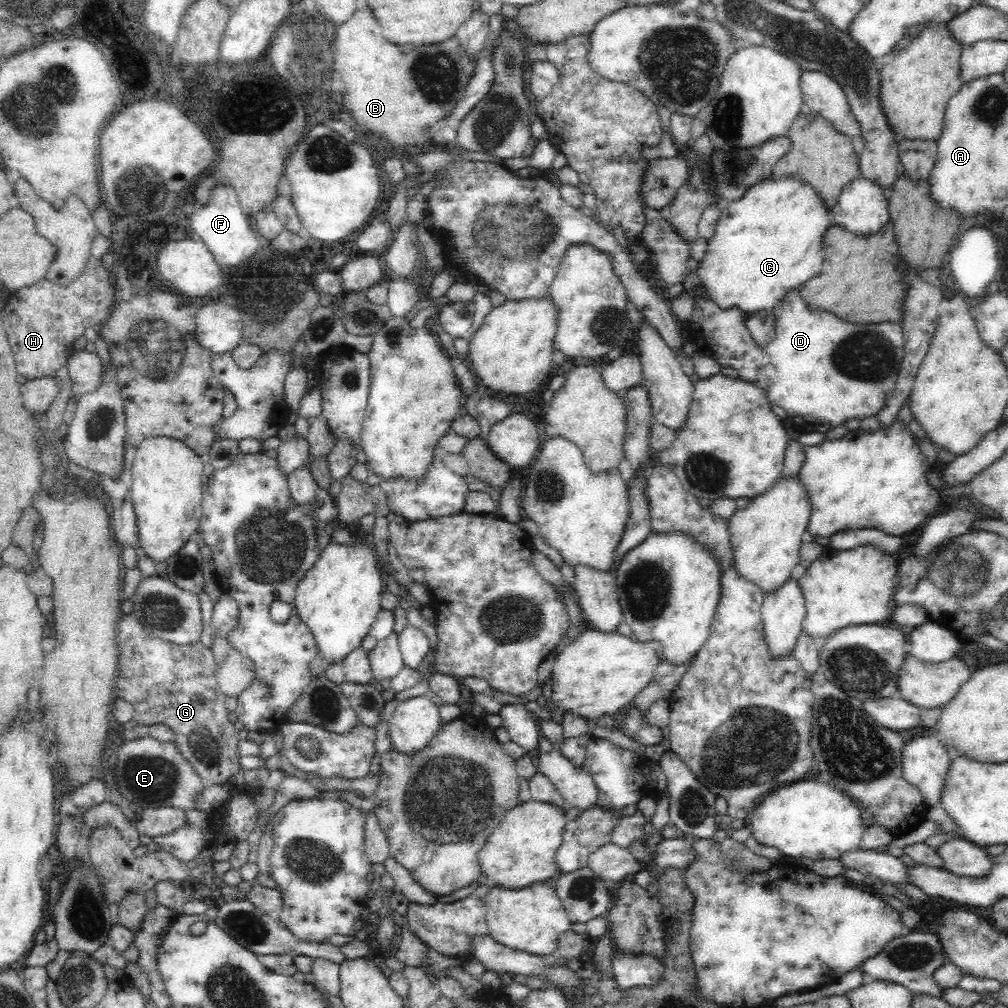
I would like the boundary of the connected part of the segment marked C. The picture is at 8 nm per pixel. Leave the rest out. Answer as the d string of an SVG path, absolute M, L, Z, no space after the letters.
M790 176L790 178L780 178L776 180L771 177L768 180L762 180L758 184L751 186L740 198L736 200L731 200L725 203L723 206L724 210L721 212L720 219L718 219L717 226L715 228L714 234L707 240L707 249L702 260L697 264L697 275L699 276L701 283L698 286L699 296L703 296L708 300L711 300L717 304L722 310L728 310L728 308L736 308L740 312L740 320L744 324L745 328L748 330L754 343L757 347L764 348L775 335L775 313L773 310L775 306L782 298L786 296L786 292L792 290L792 288L799 288L800 284L804 284L808 278L816 276L822 268L822 240L823 236L830 226L832 226L830 210L826 209L824 202L816 194L816 191L795 176Z

